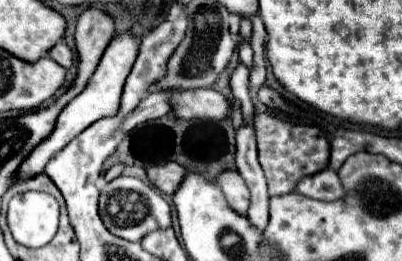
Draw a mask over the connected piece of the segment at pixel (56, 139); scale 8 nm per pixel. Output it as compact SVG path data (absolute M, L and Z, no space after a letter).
M123 31L123 33L115 33L111 43L107 45L95 73L91 75L87 87L67 103L67 107L59 113L55 129L51 131L51 135L47 137L47 141L39 143L33 153L29 153L27 161L23 161L23 165L19 167L19 177L17 181L27 181L33 179L37 175L43 173L43 165L47 165L47 161L59 151L63 149L63 145L67 145L73 137L77 137L81 131L85 131L89 125L93 125L95 121L103 119L103 117L113 117L119 111L119 101L121 101L121 91L125 85L125 79L135 63L135 57L139 53L139 41L131 35L131 31Z

